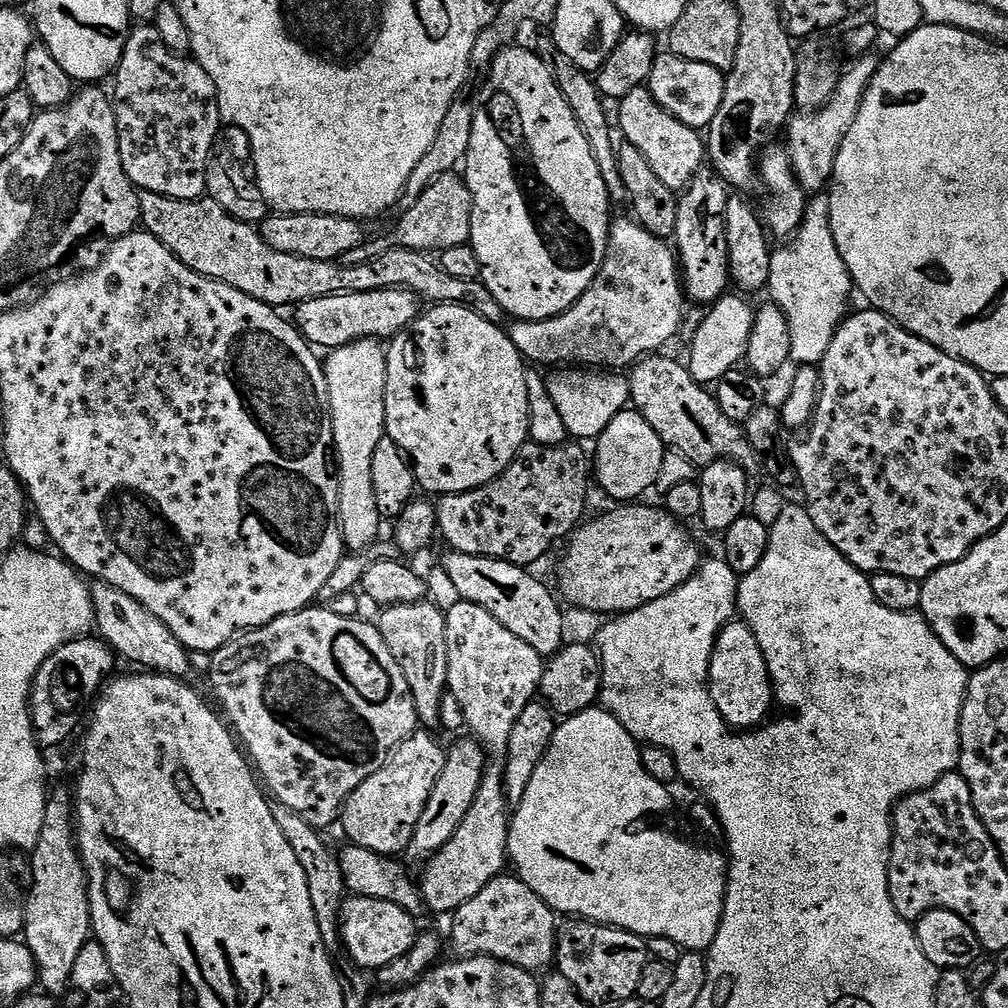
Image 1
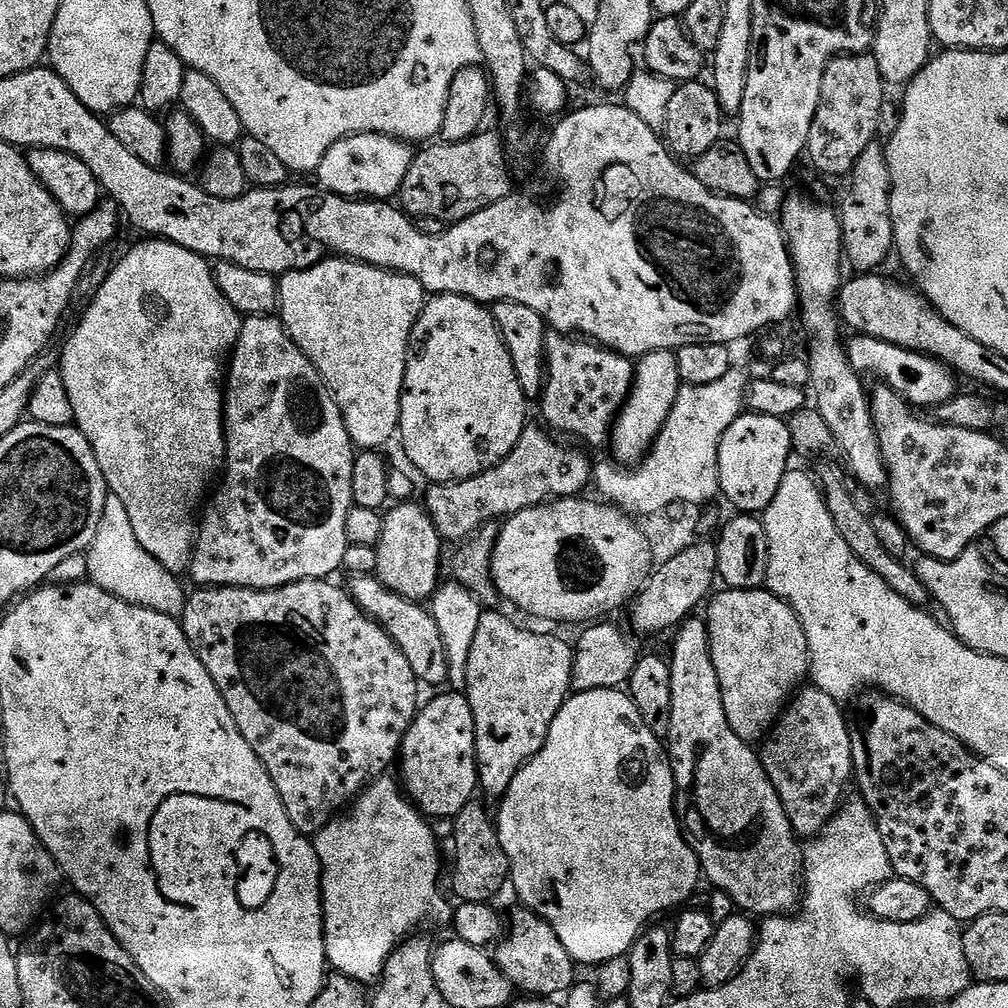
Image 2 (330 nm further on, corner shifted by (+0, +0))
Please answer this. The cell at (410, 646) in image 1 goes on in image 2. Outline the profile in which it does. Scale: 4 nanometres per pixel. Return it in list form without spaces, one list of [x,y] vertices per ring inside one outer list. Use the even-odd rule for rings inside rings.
[[[420,502],[397,503],[393,512],[383,517],[374,547],[377,554],[375,575],[393,596],[413,602],[431,601],[442,583],[440,547],[442,541],[428,510]]]

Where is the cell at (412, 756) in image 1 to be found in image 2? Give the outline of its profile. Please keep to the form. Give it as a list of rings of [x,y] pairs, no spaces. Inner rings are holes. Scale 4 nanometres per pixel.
[[[444,690],[433,696],[436,697],[417,711],[415,720],[404,736],[404,743],[401,744],[398,753],[398,768],[400,764],[401,776],[399,779],[408,799],[425,817],[437,816],[438,819],[444,820],[448,816],[448,820],[455,818],[464,806],[474,800],[475,792],[478,792],[474,710],[470,710],[468,697],[463,691]]]

